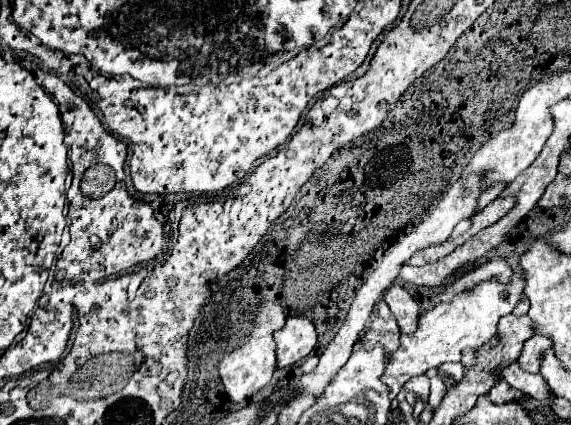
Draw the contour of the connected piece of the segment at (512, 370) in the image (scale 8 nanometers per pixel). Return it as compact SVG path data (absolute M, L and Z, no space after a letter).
M515 362L515 364L507 366L507 368L501 372L501 378L507 380L513 388L521 390L523 394L529 394L529 396L541 400L543 404L547 404L549 388L547 388L547 384L545 384L545 380L543 380L541 374L527 374L527 372L523 372L523 370L517 366L517 362Z

